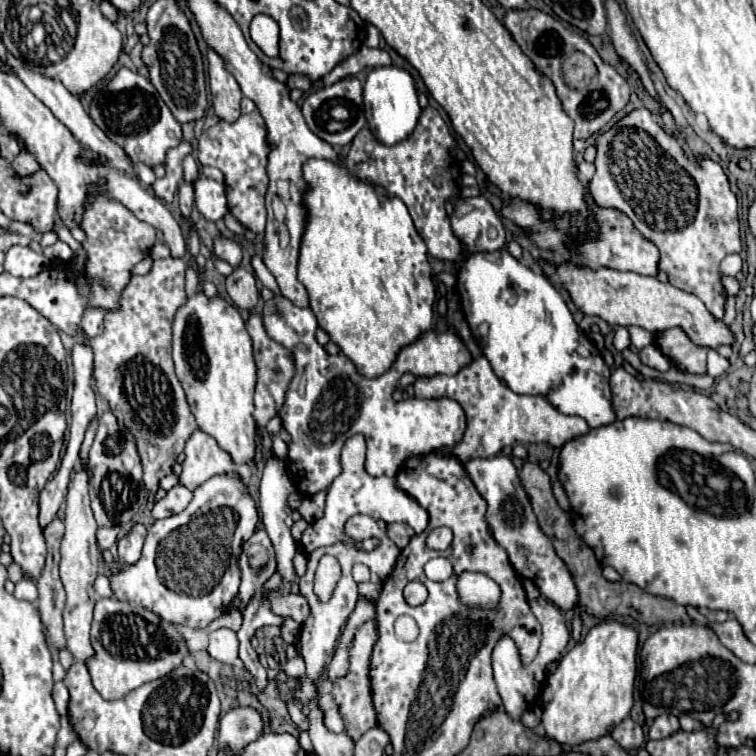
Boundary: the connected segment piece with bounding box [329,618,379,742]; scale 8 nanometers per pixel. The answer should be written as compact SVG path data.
M371 618L367 622L361 624L361 628L355 632L353 644L349 646L349 670L345 676L335 678L329 684L329 692L333 696L333 702L339 708L339 714L345 722L345 734L357 742L367 730L379 726L377 722L377 712L373 706L373 688L371 688L371 654L373 654L373 646L377 642L377 620Z

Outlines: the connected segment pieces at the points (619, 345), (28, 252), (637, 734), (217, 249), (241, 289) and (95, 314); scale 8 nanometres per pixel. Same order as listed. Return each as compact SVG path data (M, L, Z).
M615 328L615 332L617 332L617 336L615 336L615 340L613 340L613 346L615 346L619 352L627 350L627 348L631 346L629 330L627 330L627 328Z
M11 246L5 254L5 270L13 276L21 276L21 278L31 278L37 276L39 272L49 268L49 260L39 254L33 252L29 246Z
M625 718L619 726L615 726L613 732L611 732L611 738L627 752L641 748L643 742L645 742L641 726L637 722L633 722L631 718Z
M215 238L213 240L213 252L217 258L229 262L233 268L241 262L241 246L235 240L229 238Z
M235 268L227 276L227 292L237 308L253 310L257 300L259 300L259 290L257 290L257 278L253 272L245 268Z
M87 308L85 310L83 320L81 320L81 328L85 330L85 334L89 338L103 332L103 316L105 316L105 312L101 308Z

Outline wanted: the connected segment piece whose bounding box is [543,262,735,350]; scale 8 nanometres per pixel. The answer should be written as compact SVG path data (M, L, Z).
M543 262L543 270L557 284L565 286L573 298L573 302L587 314L599 316L611 326L639 326L649 332L663 332L669 328L681 328L695 346L717 350L719 346L733 346L735 334L733 330L719 318L715 318L705 304L695 296L687 294L669 282L661 282L659 278L639 276L633 272L619 272L609 268L575 268L571 262L553 266Z

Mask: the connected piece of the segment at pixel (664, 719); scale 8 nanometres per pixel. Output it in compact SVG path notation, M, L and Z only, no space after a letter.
M661 714L655 718L651 730L649 730L649 738L653 740L661 740L663 736L671 736L671 732L677 732L679 730L679 720L675 716L667 716L667 714Z

